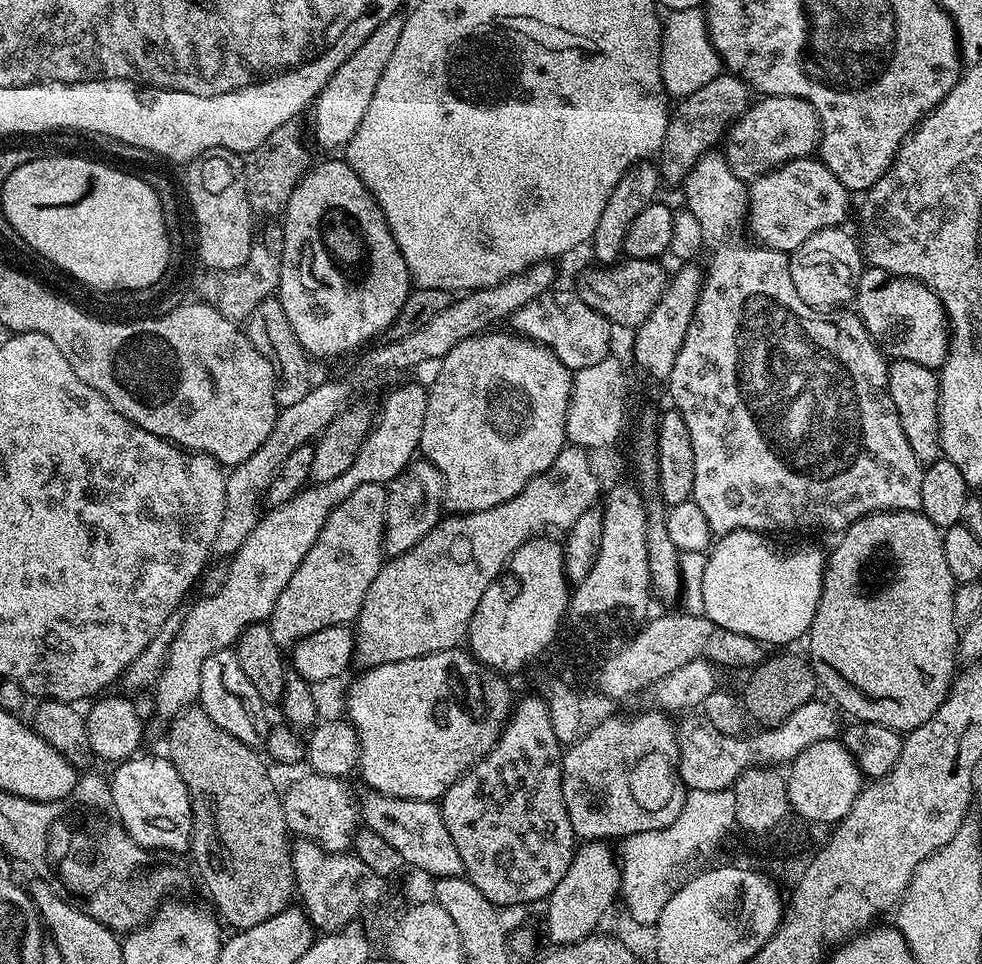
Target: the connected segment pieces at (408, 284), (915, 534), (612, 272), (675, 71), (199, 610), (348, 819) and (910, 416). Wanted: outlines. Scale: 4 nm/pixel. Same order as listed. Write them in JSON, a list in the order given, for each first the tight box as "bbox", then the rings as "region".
[{"bbox":[278,158,414,360],"region":[[[337,158],[324,160],[321,164],[313,163],[290,194],[284,208],[283,224],[278,298],[282,302],[282,310],[286,310],[290,330],[294,330],[309,357],[316,359],[317,356],[320,360],[332,360],[335,356],[351,357],[371,345],[375,336],[383,337],[398,318],[414,285],[406,258],[402,258],[398,250],[398,242],[394,242],[394,234],[378,202],[370,190],[366,190],[362,178],[354,174],[348,161]]]},{"bbox":[806,511,958,734],"region":[[[921,511],[871,512],[845,528],[839,533],[837,540],[840,541],[833,546],[832,552],[830,548],[827,553],[822,591],[820,591],[816,613],[812,619],[812,626],[806,633],[807,659],[812,669],[816,671],[819,687],[829,692],[827,695],[831,697],[835,707],[841,713],[849,712],[852,715],[851,719],[856,722],[861,720],[874,722],[892,728],[895,732],[907,734],[918,726],[922,726],[922,722],[929,720],[938,710],[938,706],[942,706],[942,702],[948,696],[948,687],[958,671],[958,625],[954,614],[954,593],[956,593],[957,583],[950,574],[950,569],[946,567],[946,554],[942,554],[941,529],[937,528],[934,522],[930,522],[930,518],[926,518]]]},{"bbox":[574,260,670,330],"region":[[[628,260],[607,266],[591,266],[576,280],[574,291],[577,296],[598,314],[602,314],[613,326],[621,324],[624,328],[635,330],[650,318],[658,298],[668,285],[670,276],[664,273],[663,263],[655,260]]]},{"bbox":[660,7,721,97],"region":[[[699,7],[669,13],[661,27],[660,45],[660,78],[669,97],[689,96],[721,72],[720,56],[709,41],[705,11]]]},{"bbox":[154,383,428,718],"region":[[[397,383],[391,389],[393,392],[385,398],[384,409],[380,416],[378,412],[375,417],[350,467],[343,474],[338,474],[338,478],[325,484],[309,483],[301,488],[297,496],[290,498],[290,502],[275,505],[268,510],[272,512],[265,511],[254,530],[250,530],[250,538],[246,538],[246,542],[242,542],[240,549],[230,558],[226,586],[222,586],[222,590],[213,596],[200,596],[197,604],[184,612],[182,626],[154,685],[158,715],[175,718],[186,706],[195,705],[199,701],[202,665],[206,658],[215,652],[231,649],[246,626],[267,621],[274,610],[274,602],[278,602],[278,594],[286,590],[286,582],[290,582],[294,570],[298,570],[302,558],[306,558],[310,546],[314,546],[326,518],[334,508],[350,498],[358,486],[387,486],[412,463],[420,452],[422,426],[426,426],[428,388],[425,385],[404,383]]]},{"bbox":[282,772,358,854],"region":[[[317,772],[307,775],[294,781],[282,796],[289,833],[302,840],[313,840],[329,854],[348,852],[358,831],[358,800],[352,797],[351,790],[344,785],[347,783],[339,776],[323,776]]]},{"bbox":[888,360,941,466],"region":[[[892,360],[888,366],[888,389],[890,398],[894,402],[894,410],[898,410],[898,422],[902,422],[902,434],[906,434],[910,450],[914,450],[914,458],[918,458],[922,466],[941,459],[938,422],[939,375],[931,368],[918,366],[918,362]]]}]

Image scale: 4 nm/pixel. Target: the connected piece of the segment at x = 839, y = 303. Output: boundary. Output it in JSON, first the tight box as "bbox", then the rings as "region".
{"bbox":[788,227,866,310],"region":[[[843,227],[818,230],[818,234],[810,234],[802,246],[798,246],[788,256],[790,278],[794,281],[794,290],[798,290],[798,298],[817,310],[840,310],[851,305],[856,298],[856,286],[860,283],[860,275],[864,273],[866,261],[860,251],[855,235],[844,232]]]}

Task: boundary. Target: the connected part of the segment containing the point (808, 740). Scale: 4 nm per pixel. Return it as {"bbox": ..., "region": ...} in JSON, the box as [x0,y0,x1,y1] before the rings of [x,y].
{"bbox":[676,699,841,790],"region":[[[827,699],[808,700],[788,720],[774,728],[764,728],[757,736],[727,736],[722,730],[714,730],[699,715],[688,714],[679,721],[676,745],[680,751],[678,767],[680,777],[688,790],[722,790],[731,788],[747,768],[757,766],[784,766],[791,762],[806,746],[814,742],[834,740],[841,735],[841,713]]]}

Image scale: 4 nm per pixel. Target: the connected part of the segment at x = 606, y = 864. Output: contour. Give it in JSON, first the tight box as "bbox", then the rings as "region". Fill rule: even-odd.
{"bbox":[546,841,621,947],"region":[[[587,841],[577,847],[565,877],[546,901],[546,934],[553,947],[576,944],[593,935],[614,900],[619,897],[621,876],[617,857],[605,841]]]}

